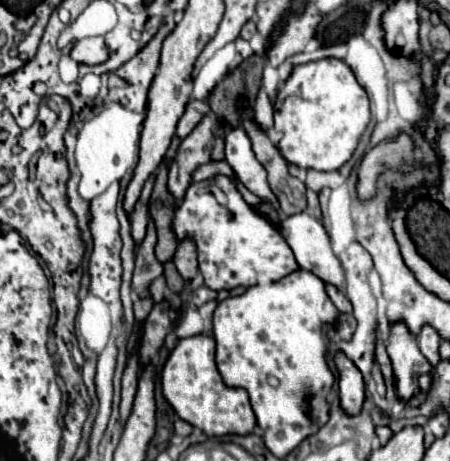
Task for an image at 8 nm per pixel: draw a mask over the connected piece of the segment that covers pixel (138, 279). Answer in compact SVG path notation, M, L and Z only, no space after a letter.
M149 219L145 239L137 247L137 261L133 273L133 289L141 299L149 295L149 285L163 273L163 265L155 257L155 243L157 243L157 233L153 219Z

